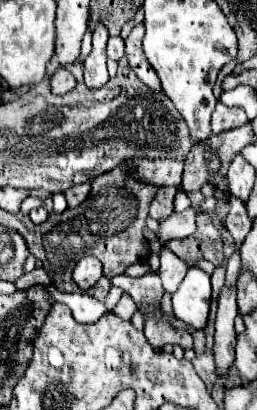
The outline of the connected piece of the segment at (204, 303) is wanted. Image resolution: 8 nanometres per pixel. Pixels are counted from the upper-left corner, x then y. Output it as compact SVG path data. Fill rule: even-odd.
M189 269L179 289L173 293L173 313L177 319L195 329L203 329L209 315L211 283L209 275L201 269Z

